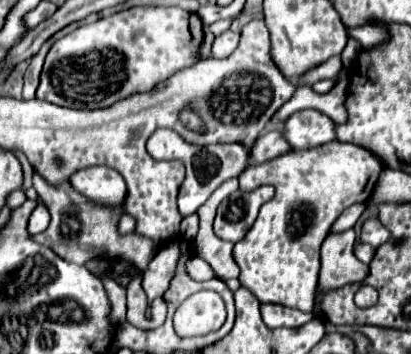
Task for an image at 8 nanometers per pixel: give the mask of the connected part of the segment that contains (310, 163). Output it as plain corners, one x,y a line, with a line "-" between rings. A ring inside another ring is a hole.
341,141
325,143
321,147
311,147
305,151
291,149
285,155
271,159
269,163
249,165
239,175
239,189
253,191
267,183
275,187
275,195
259,209
259,215
253,227
233,247
233,259
241,269
241,275
239,275
241,285
249,289
253,295
257,295
261,303
279,303
299,311
313,311
317,275
319,275
319,247
323,239
327,237
327,231
333,225
333,221
347,207
355,203
365,203
371,197
379,173
381,173
381,161
373,157
373,153
369,153
367,149
359,145
341,143

